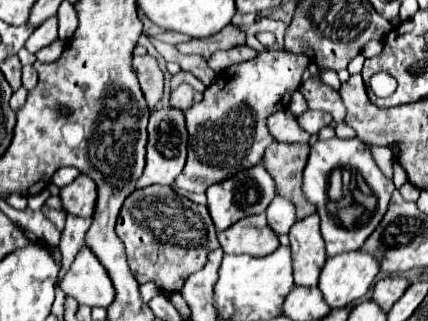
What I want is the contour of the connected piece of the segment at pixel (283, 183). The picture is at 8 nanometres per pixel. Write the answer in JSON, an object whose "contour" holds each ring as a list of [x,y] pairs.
{"contour":[[[274,142],[270,148],[266,148],[262,160],[276,182],[278,196],[294,202],[298,220],[316,212],[314,204],[306,202],[306,196],[302,194],[302,170],[306,166],[308,152],[310,146],[290,146]]]}

